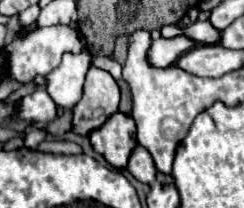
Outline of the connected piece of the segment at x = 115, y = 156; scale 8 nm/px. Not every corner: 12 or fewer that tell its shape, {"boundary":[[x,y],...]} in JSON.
{"boundary":[[115,112],[89,134],[111,166],[125,168],[135,148],[135,122]]}

